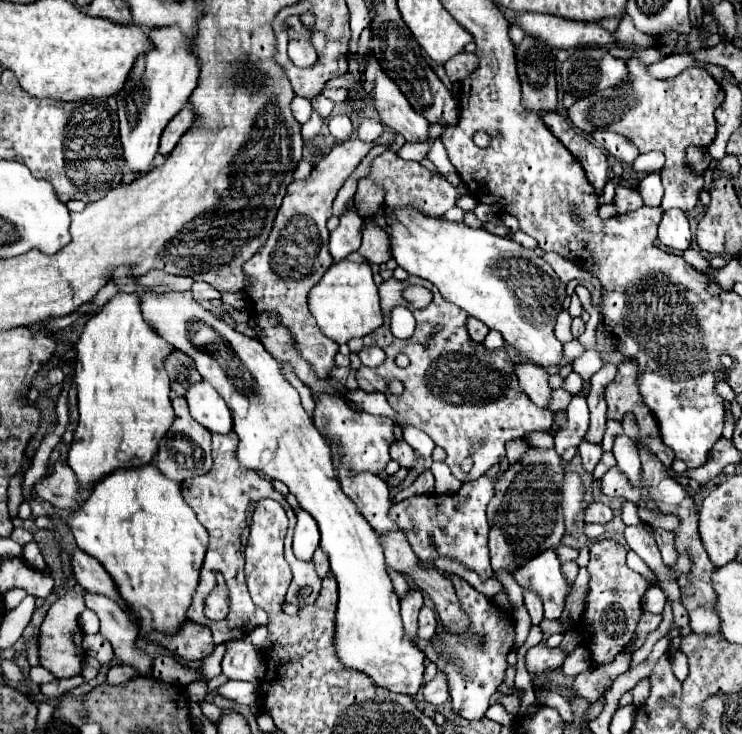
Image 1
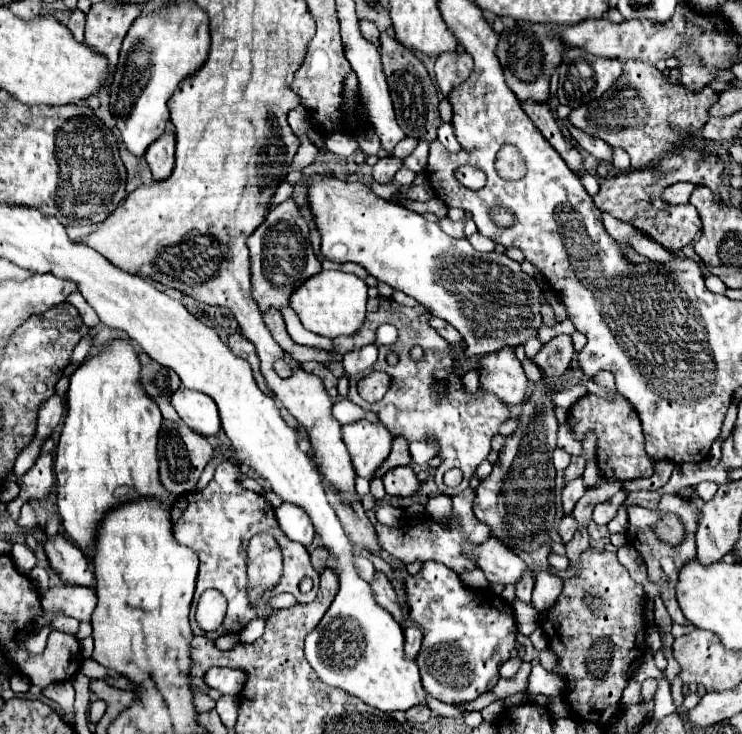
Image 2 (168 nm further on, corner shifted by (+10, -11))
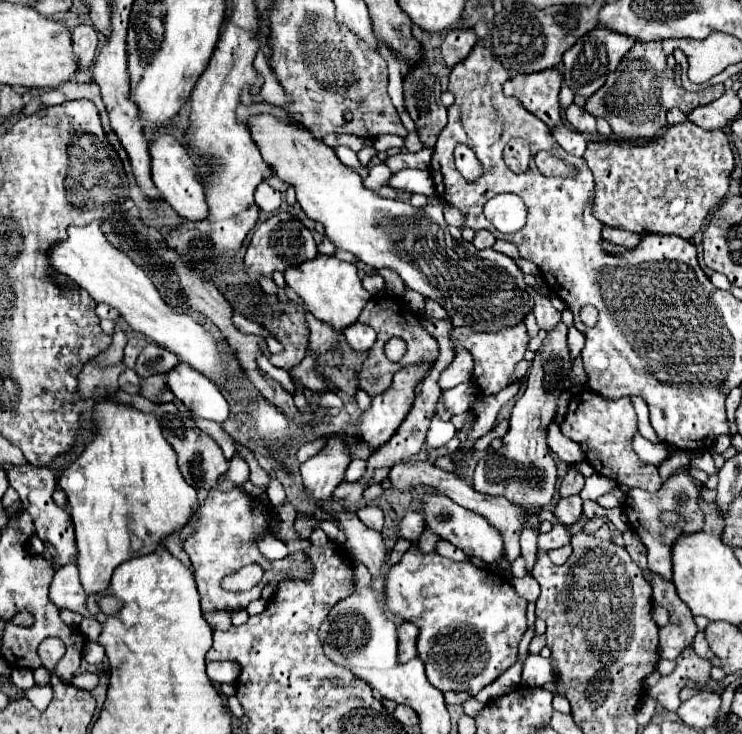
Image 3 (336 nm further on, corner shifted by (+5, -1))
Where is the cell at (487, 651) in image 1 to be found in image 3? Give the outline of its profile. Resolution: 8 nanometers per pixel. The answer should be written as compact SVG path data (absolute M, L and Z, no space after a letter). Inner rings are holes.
M411 547L397 565L393 565L385 577L385 591L383 591L383 597L385 597L385 607L387 611L391 611L395 617L403 619L403 621L409 621L413 625L419 627L419 635L417 635L417 655L419 659L423 661L425 665L425 673L427 673L427 679L433 687L437 687L439 691L465 691L469 695L477 695L483 687L487 687L489 683L493 683L503 671L507 671L515 661L517 661L517 645L527 629L527 619L525 619L525 609L527 609L527 599L519 597L513 589L513 585L509 583L507 577L503 577L501 573L493 571L493 569L481 569L481 567L475 567L471 561L451 561L447 557L441 557L439 553L423 553L415 547Z

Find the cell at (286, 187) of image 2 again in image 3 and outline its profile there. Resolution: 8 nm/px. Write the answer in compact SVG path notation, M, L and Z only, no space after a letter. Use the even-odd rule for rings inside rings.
M265 181L257 187L255 199L257 199L259 209L263 209L263 211L275 211L281 205L281 193L275 191L275 189L271 189Z

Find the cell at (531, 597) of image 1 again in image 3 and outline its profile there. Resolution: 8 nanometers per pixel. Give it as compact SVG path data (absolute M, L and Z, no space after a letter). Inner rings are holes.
M525 527L521 533L521 555L527 561L527 571L531 571L537 559L537 531L533 527Z

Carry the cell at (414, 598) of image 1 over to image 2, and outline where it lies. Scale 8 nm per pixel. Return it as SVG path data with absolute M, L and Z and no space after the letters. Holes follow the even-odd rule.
M378 573L376 579L370 583L372 589L374 589L374 595L376 595L376 603L380 603L398 623L402 623L406 619L406 613L404 609L400 607L400 601L398 601L398 595L396 591L392 589L390 581L386 579L384 573Z

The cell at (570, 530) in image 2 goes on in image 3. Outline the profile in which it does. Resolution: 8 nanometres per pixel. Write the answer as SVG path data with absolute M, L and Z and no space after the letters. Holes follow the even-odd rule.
M555 525L549 533L545 533L545 535L539 535L539 551L543 551L543 553L549 553L551 549L559 549L559 547L563 547L563 545L567 545L569 543L569 527L565 527L565 525Z

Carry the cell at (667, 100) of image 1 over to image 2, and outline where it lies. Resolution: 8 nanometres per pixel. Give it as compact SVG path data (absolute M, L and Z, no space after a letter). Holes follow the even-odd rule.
M626 61L618 83L614 83L614 87L610 87L610 91L606 91L600 99L572 109L568 123L612 147L624 149L630 155L630 169L644 169L666 153L678 151L684 145L700 143L702 137L698 133L710 119L710 107L716 101L718 95L710 87L690 91L682 87L682 83L672 83L654 65Z

